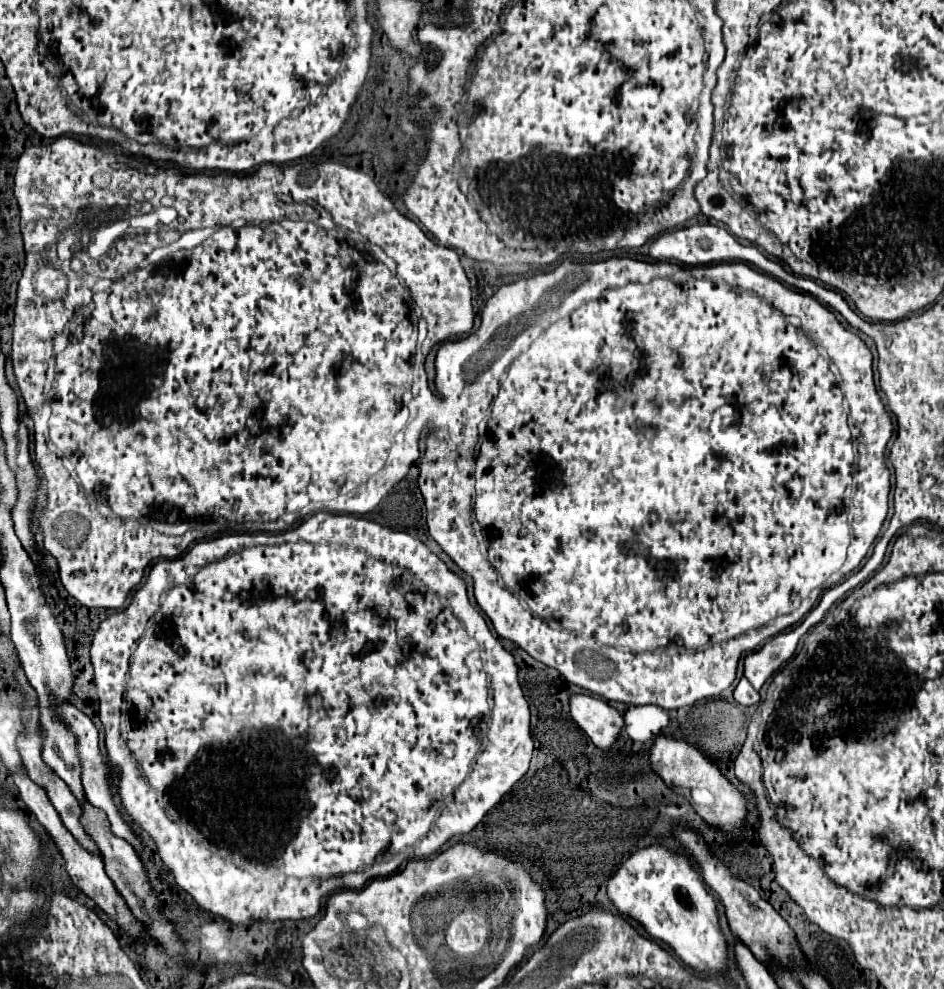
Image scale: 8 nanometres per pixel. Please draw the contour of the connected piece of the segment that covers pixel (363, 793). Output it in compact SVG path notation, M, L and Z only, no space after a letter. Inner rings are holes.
M316 512L308 516L298 528L286 530L280 534L230 534L222 538L214 538L208 542L198 542L192 550L186 554L172 558L172 560L160 560L150 568L150 574L140 586L132 602L126 610L116 612L108 616L94 638L90 648L91 663L94 669L94 682L100 698L100 720L104 724L105 746L108 750L108 760L118 770L118 794L122 798L124 808L128 810L128 816L140 824L144 832L150 834L154 844L158 846L158 854L162 862L168 866L168 870L174 874L176 884L186 890L198 906L212 912L214 916L220 916L232 924L252 924L252 922L274 922L274 920L302 920L312 918L320 912L320 900L334 890L360 889L368 881L388 876L396 871L396 868L411 858L426 858L436 854L444 842L448 842L452 836L464 836L468 834L490 808L494 808L500 798L526 774L534 750L534 740L530 732L530 706L528 700L520 688L518 682L518 666L514 662L514 656L502 648L502 644L492 636L486 620L470 606L468 594L466 594L466 582L448 570L448 566L432 554L432 550L420 542L418 538L410 536L402 530L390 530L386 526L380 526L370 519L355 515L332 514L332 512Z

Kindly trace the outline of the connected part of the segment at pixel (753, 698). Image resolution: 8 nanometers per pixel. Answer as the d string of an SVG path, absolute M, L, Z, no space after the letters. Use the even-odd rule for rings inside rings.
M740 678L738 686L734 688L734 700L742 706L752 706L752 704L758 704L760 694L752 688L752 684L746 678Z

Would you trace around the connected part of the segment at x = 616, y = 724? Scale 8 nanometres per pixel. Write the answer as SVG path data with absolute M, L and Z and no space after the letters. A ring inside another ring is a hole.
M572 694L570 714L588 734L594 746L604 752L616 744L620 730L624 728L624 718L618 714L618 710L596 696Z

